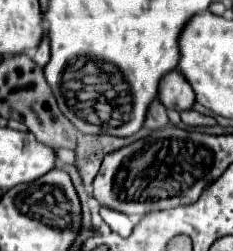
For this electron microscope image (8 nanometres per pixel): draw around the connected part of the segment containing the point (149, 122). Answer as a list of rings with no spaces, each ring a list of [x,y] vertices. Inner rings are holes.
[[[154,99],[154,103],[150,103],[150,111],[146,113],[146,123],[144,127],[150,129],[150,131],[156,131],[156,129],[162,129],[168,125],[168,115],[166,115],[166,107]]]

